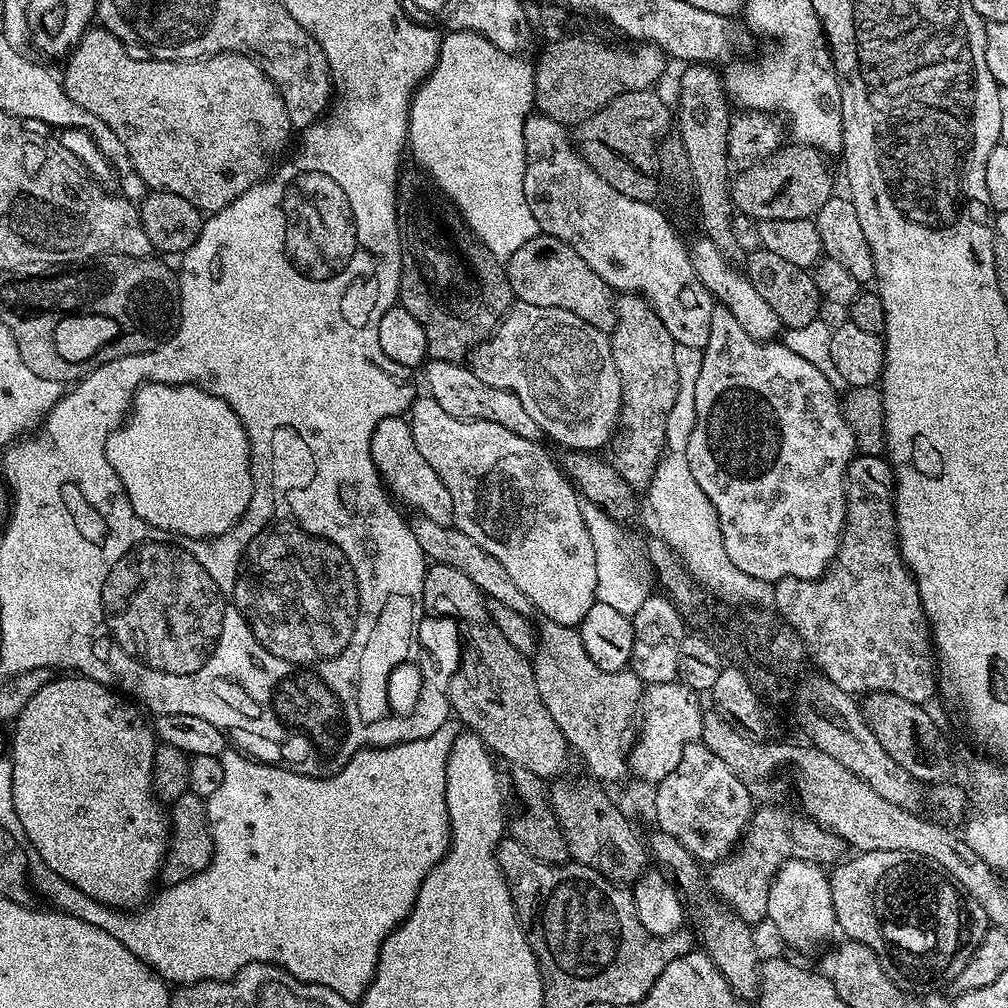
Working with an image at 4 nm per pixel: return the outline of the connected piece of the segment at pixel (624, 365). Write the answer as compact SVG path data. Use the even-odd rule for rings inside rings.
M624 294L615 301L616 325L610 333L612 342L612 357L614 366L618 370L620 389L622 390L622 404L620 405L620 422L618 440L620 445L616 448L616 457L610 460L613 468L633 490L647 489L652 483L652 475L660 464L660 458L666 451L664 439L668 436L668 415L676 404L676 394L681 393L678 370L674 366L674 350L676 343L670 338L670 330L662 326L658 314L644 301L644 297L635 294Z

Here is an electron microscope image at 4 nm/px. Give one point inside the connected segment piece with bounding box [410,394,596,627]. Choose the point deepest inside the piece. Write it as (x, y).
(510, 499)

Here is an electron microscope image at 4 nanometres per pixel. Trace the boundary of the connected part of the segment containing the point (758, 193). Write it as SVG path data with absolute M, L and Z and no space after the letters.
M803 146L781 147L779 152L747 165L740 177L730 184L732 207L741 217L749 216L752 222L762 220L810 220L834 194L832 168L827 164L825 153L817 148Z

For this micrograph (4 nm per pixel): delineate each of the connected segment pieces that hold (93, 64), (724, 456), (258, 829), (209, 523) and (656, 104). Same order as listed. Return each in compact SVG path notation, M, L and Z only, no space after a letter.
M89 27L67 57L62 83L71 100L102 118L118 134L118 142L149 189L178 194L201 213L211 214L268 179L293 127L279 90L253 57L243 52L220 52L199 60L135 60L128 52L107 28Z
M719 306L713 307L710 314L710 342L706 342L706 346L702 350L704 357L702 358L702 371L698 373L698 382L690 390L692 396L692 408L696 411L696 421L692 424L692 433L688 436L688 444L683 445L686 454L686 462L690 466L690 474L694 476L694 482L698 482L698 486L702 488L702 494L706 494L706 498L714 506L714 510L718 514L718 526L722 534L722 542L726 550L727 557L730 562L734 562L734 566L742 572L742 574L750 574L750 578L755 580L766 580L769 582L777 582L779 580L819 580L825 572L832 566L832 561L836 558L836 551L840 549L840 537L844 535L844 485L846 483L846 473L848 467L852 465L858 453L856 451L856 443L854 442L854 434L850 430L850 426L844 417L841 397L834 390L834 386L830 386L830 382L826 382L826 374L822 374L822 370L818 370L818 366L810 366L810 362L806 362L806 358L798 358L798 354L787 350L779 350L780 352L764 352L765 345L759 340L750 338L750 334L746 334L746 330L742 330L742 326L738 326L734 314L730 314L730 310Z
M449 718L438 730L434 730L421 740L392 744L389 748L364 748L361 752L355 752L346 762L346 766L330 778L303 776L275 764L262 764L239 751L226 750L219 757L225 777L222 778L218 790L215 790L214 794L206 800L208 829L212 835L212 860L205 872L199 872L197 876L191 876L177 884L167 885L163 889L165 892L157 891L156 898L154 896L147 906L139 910L117 910L111 908L109 904L100 904L43 866L37 867L37 872L36 869L34 872L35 891L37 888L52 903L49 905L53 909L90 922L90 926L98 926L98 930L106 930L110 938L118 938L122 946L126 946L169 985L187 986L198 984L201 980L231 980L247 964L275 964L289 972L294 979L301 980L303 984L319 984L322 988L334 990L350 1002L358 1002L364 997L364 991L372 984L372 977L376 974L376 963L380 960L380 947L384 944L385 938L410 914L422 882L428 877L432 867L448 853L450 833L444 779L448 755L461 732L460 721Z
M142 384L132 398L131 409L123 424L117 430L118 435L113 436L109 444L109 455L112 463L117 468L117 472L124 477L124 482L128 485L128 492L131 492L132 503L136 510L145 519L152 520L153 526L162 532L167 532L173 538L183 538L185 540L211 540L221 536L223 532L229 532L237 522L244 516L244 511L248 508L248 503L252 497L252 466L250 463L250 453L248 451L248 436L244 433L240 419L230 410L226 402L222 402L220 396L215 396L202 389L194 387L192 384Z
M653 89L646 91L627 91L626 94L619 95L612 99L600 111L594 113L596 120L590 118L584 120L588 123L588 132L598 139L601 147L608 148L628 163L642 170L655 165L658 156L658 143L663 139L674 120L665 102L657 95Z

